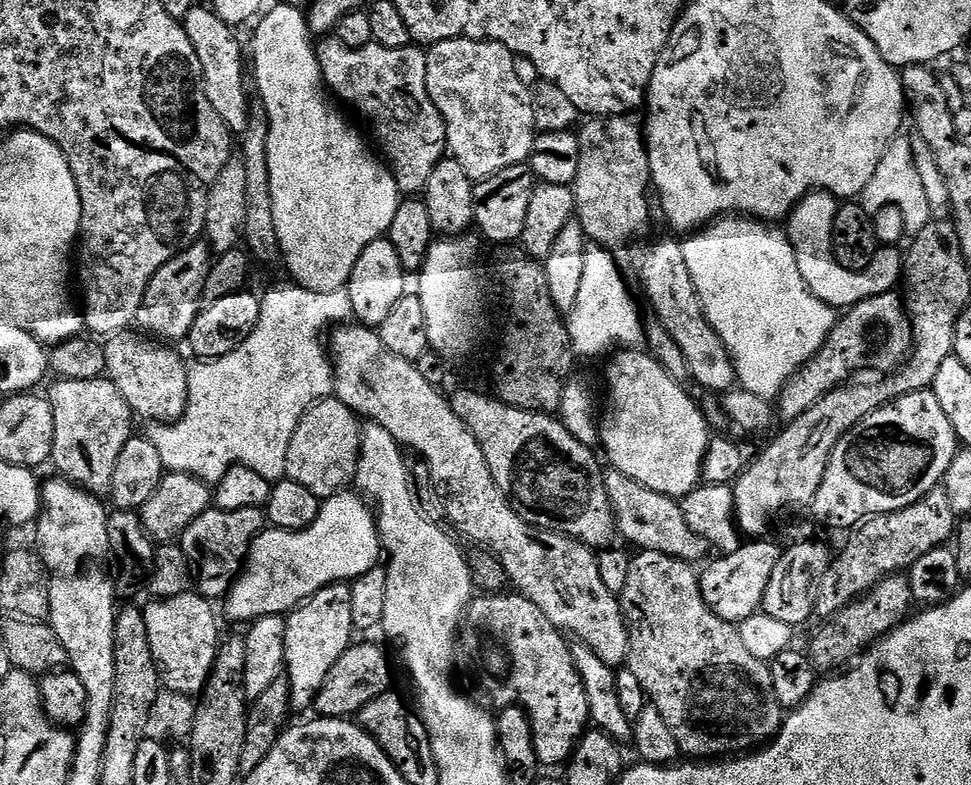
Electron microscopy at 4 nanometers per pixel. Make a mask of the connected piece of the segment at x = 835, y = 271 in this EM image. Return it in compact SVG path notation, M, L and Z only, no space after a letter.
M823 190L809 192L787 217L786 235L796 255L796 270L800 274L803 287L809 288L817 299L823 304L828 304L833 310L847 310L853 308L855 304L861 304L863 300L893 291L901 283L904 275L905 257L899 247L884 246L877 251L871 266L865 272L847 272L834 258L832 230L827 223L820 224L817 228L804 228L800 232L800 227L807 222L808 216L815 214L816 204L833 203L833 200L834 197L830 192Z

